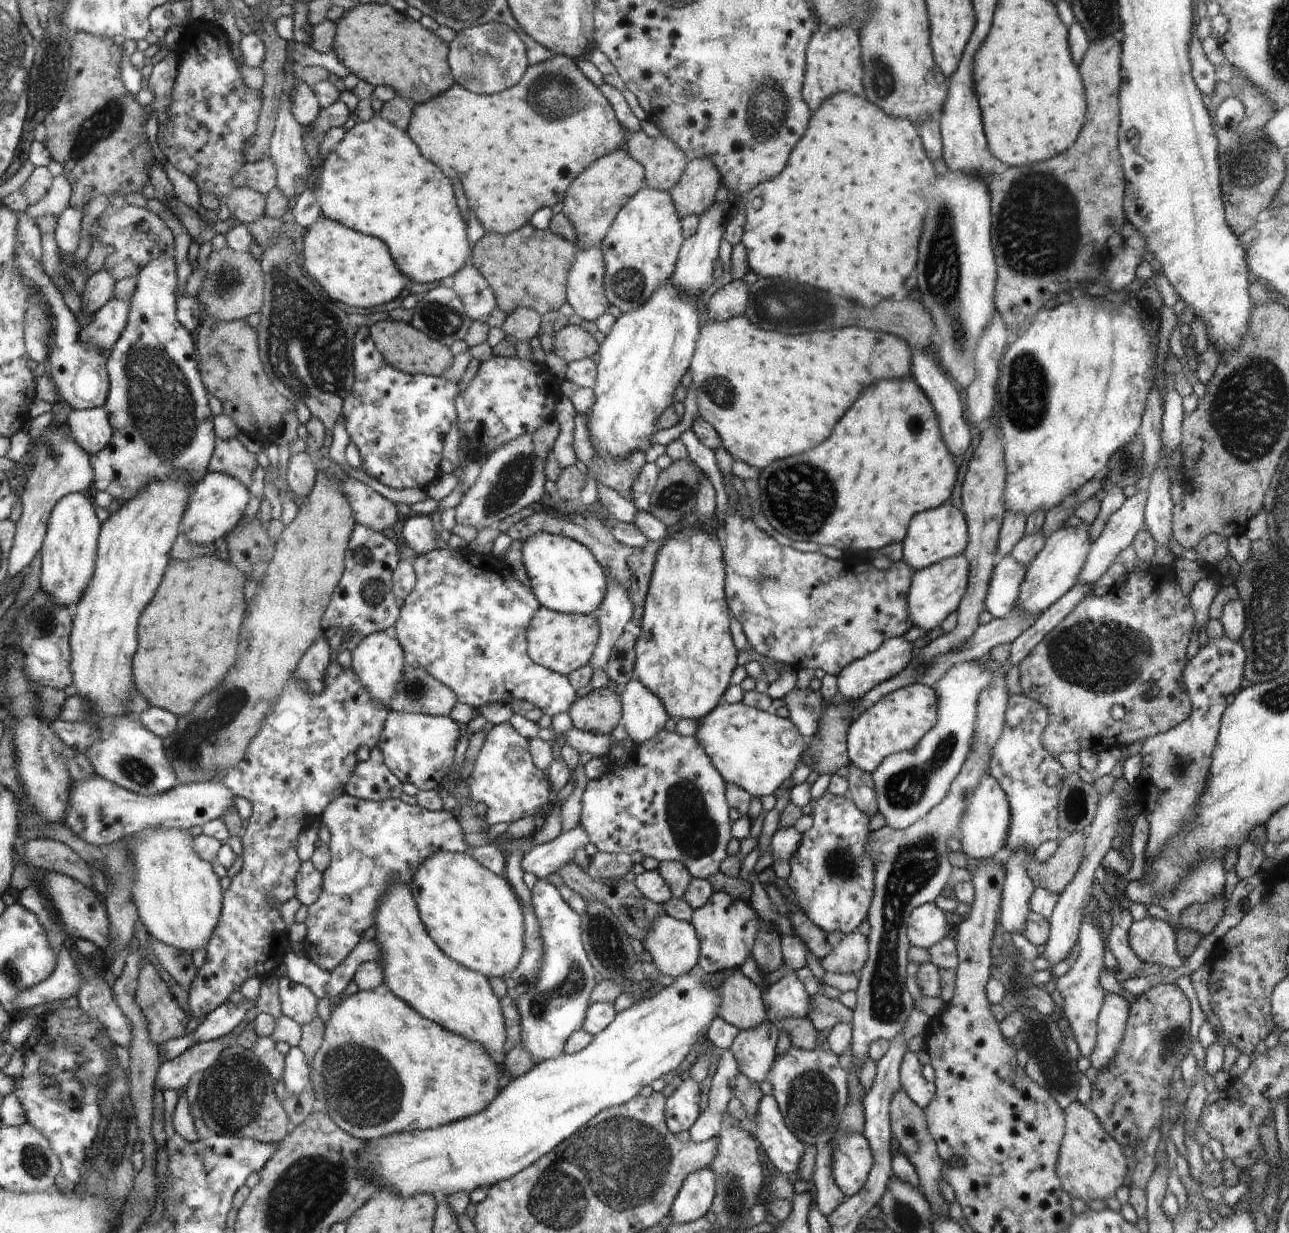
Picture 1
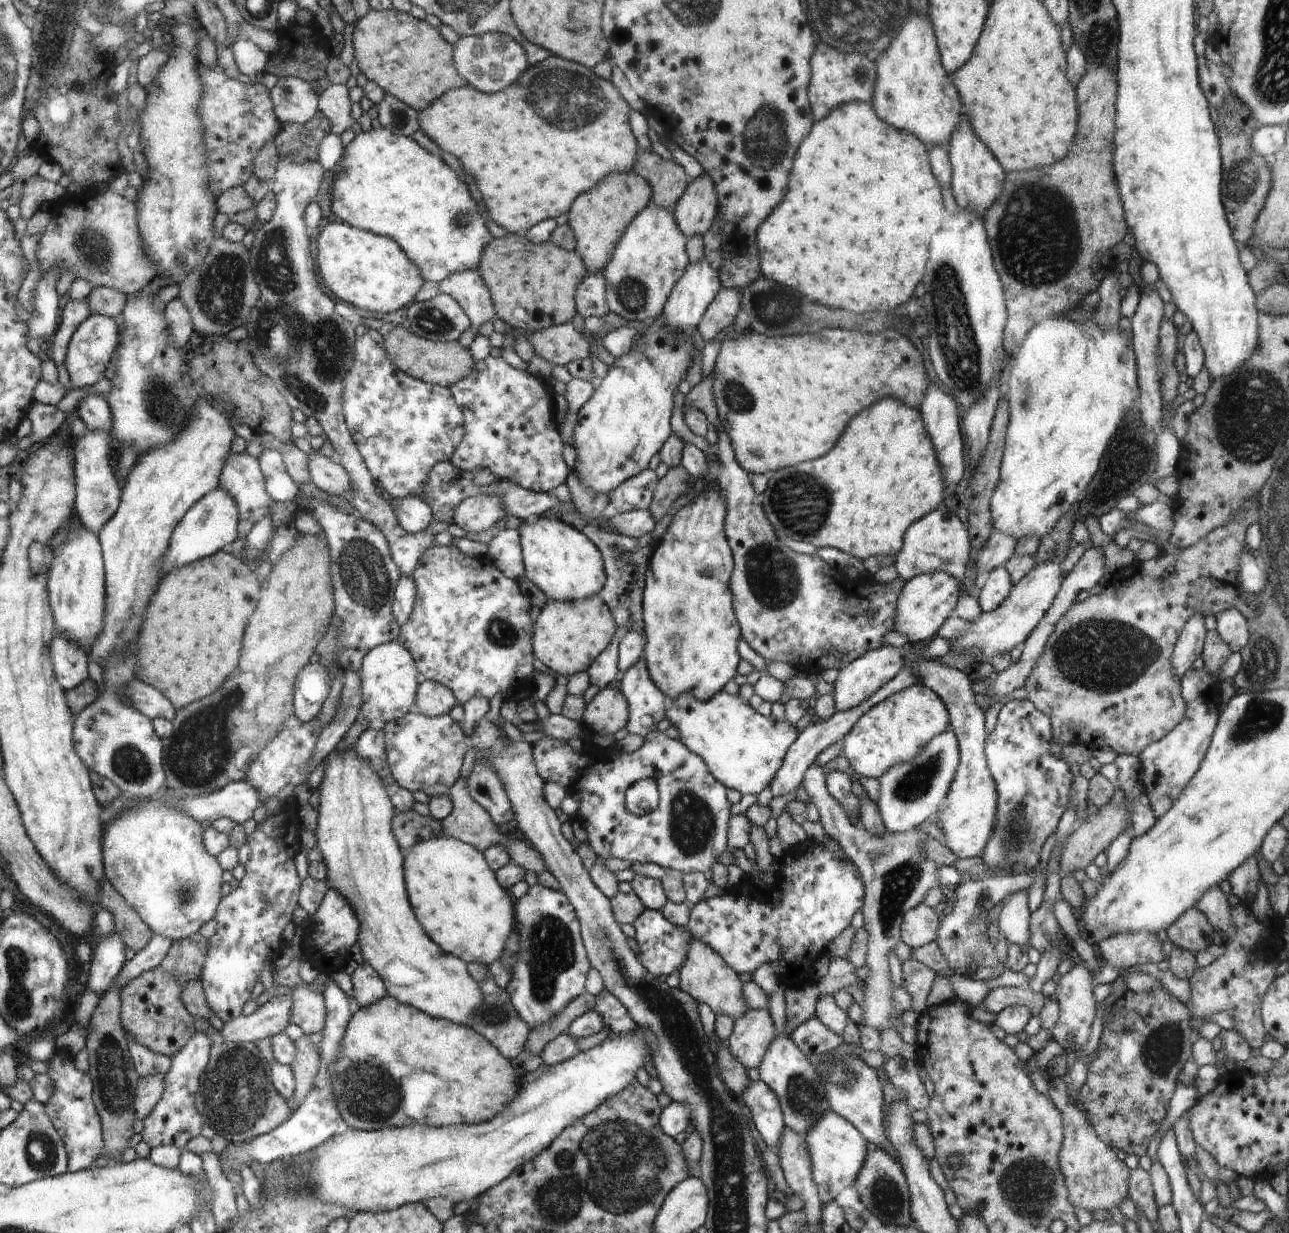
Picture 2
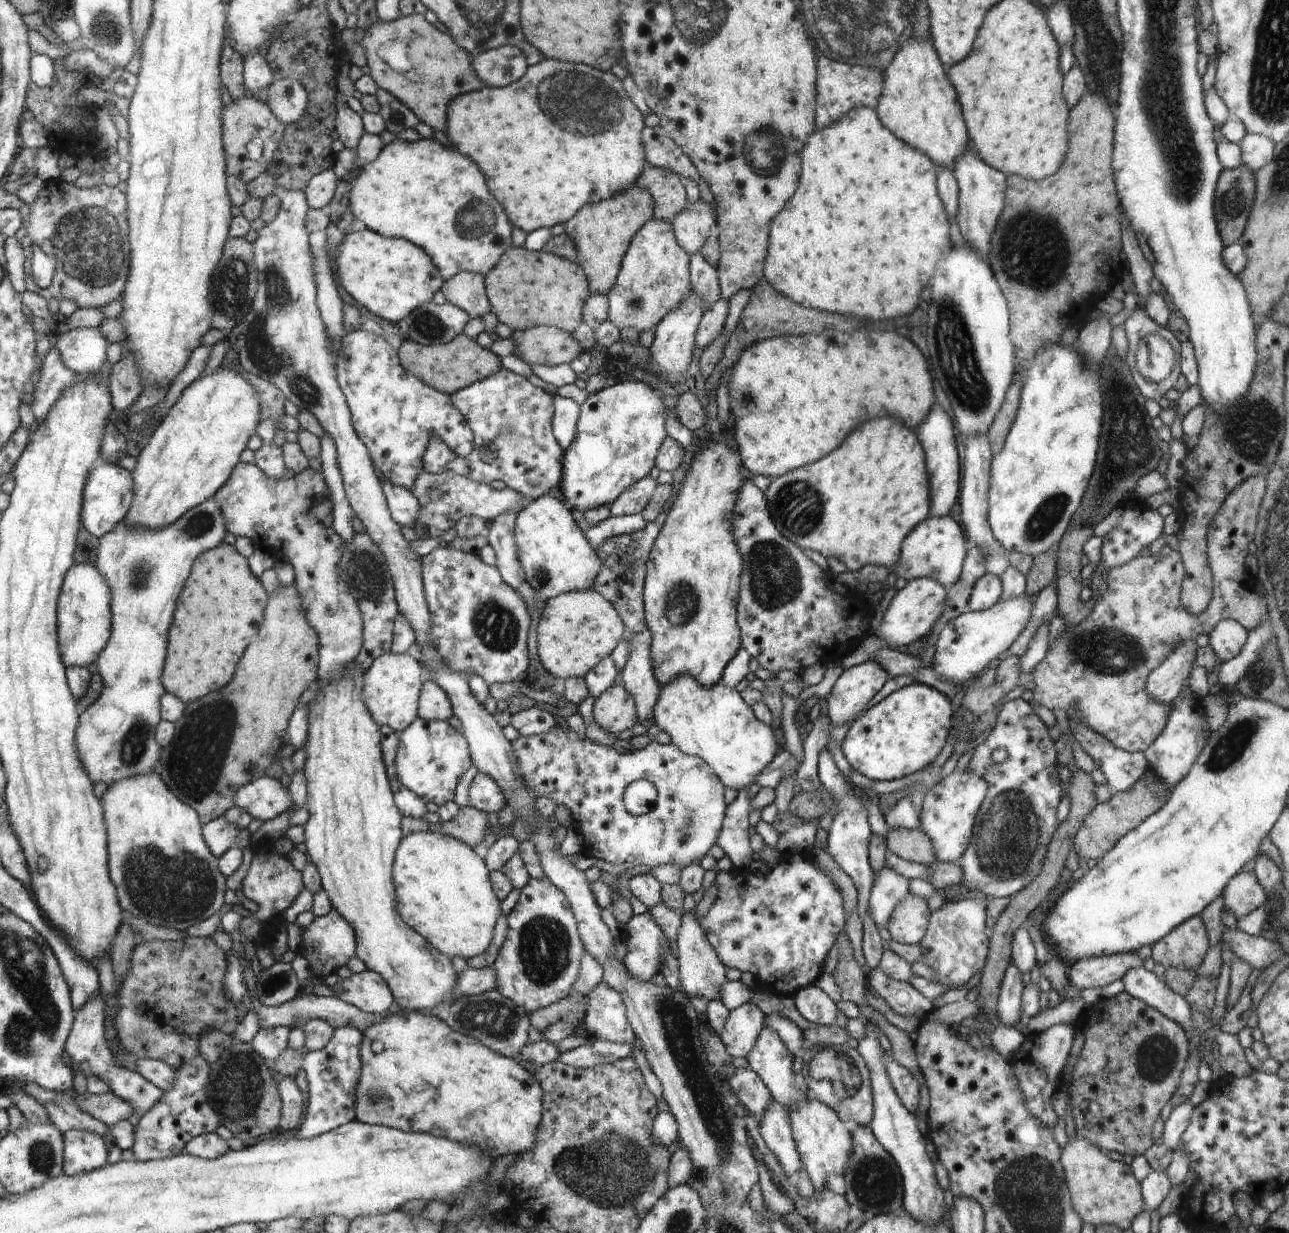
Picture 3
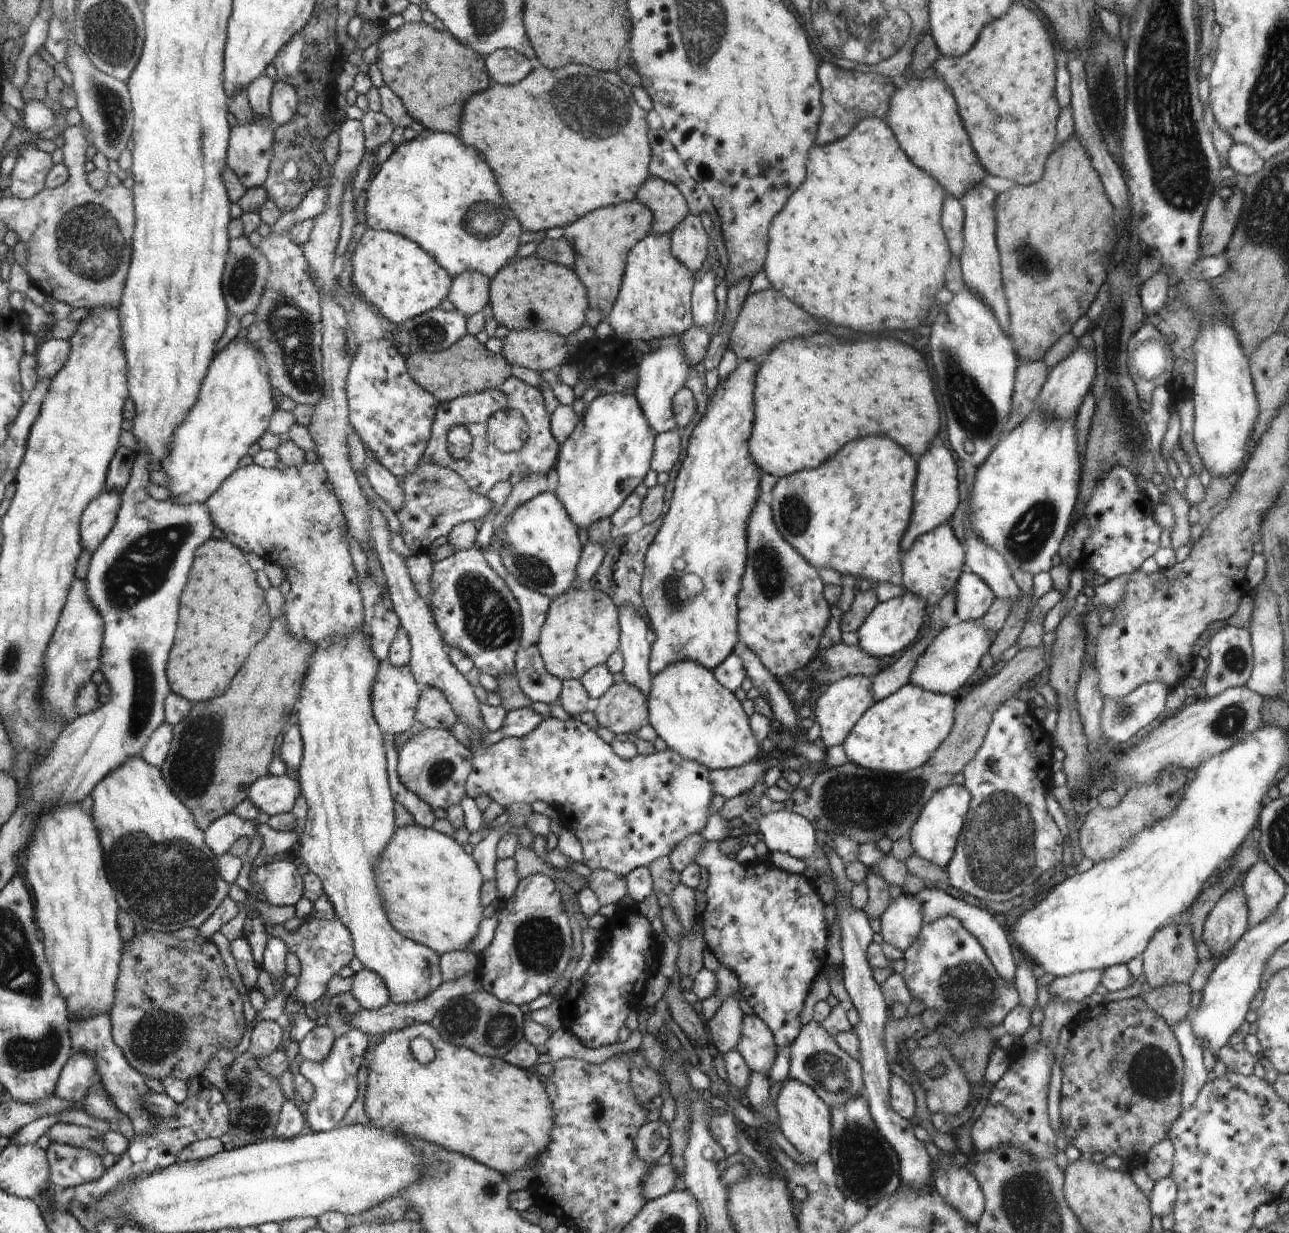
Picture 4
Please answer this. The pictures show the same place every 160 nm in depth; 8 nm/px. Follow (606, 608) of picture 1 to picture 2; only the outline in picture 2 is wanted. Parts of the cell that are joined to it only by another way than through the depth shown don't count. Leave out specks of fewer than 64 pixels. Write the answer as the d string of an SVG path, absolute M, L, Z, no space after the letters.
M618 626L611 644L603 650L598 660L587 670L589 681L591 684L594 684L594 686L603 689L615 683L614 678L616 678L619 669L619 642L625 633L626 630Z

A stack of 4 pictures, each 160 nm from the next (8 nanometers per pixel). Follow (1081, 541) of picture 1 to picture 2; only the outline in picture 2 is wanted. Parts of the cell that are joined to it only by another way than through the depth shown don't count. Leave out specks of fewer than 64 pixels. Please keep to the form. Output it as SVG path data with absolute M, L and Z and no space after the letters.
M1053 560L1036 564L1018 584L1013 585L1010 596L998 609L983 613L978 620L972 622L952 615L944 622L938 636L950 640L954 644L954 650L960 655L971 655L975 662L990 662L992 657L1010 653L1012 649L1022 646L1046 616L1047 610L1055 601L1056 593L1062 588L1063 578L1060 564L1057 565Z

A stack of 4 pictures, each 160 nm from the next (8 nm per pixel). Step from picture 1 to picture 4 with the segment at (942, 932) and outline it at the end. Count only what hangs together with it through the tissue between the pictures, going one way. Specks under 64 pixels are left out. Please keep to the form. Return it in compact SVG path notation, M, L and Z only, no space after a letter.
M906 892L890 901L879 919L883 941L902 952L914 944L924 925L921 903Z

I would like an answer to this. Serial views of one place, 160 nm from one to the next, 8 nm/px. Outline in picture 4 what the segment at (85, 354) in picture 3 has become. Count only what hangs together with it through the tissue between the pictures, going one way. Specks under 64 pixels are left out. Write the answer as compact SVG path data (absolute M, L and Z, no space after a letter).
M50 339L45 342L35 356L38 360L37 372L39 380L52 379L65 367L71 355L71 342L60 339Z

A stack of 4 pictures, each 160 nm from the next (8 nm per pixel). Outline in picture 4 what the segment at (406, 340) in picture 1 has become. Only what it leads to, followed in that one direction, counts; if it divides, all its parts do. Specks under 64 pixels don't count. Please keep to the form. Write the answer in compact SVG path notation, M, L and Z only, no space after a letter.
M466 333L446 351L414 352L407 360L411 378L424 390L431 392L440 403L450 402L456 397L498 389L511 376L511 364L502 354L494 354L478 341L475 335Z

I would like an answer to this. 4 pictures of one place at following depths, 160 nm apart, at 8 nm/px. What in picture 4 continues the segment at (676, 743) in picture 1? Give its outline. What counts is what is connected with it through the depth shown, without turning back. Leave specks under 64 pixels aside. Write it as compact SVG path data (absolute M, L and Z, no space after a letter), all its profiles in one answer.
M551 716L540 721L533 731L530 731L526 736L504 737L502 740L489 745L480 745L474 749L474 768L466 782L466 794L475 799L483 795L489 796L494 802L498 802L500 806L514 805L516 803L529 804L537 800L548 802L556 808L562 810L562 824L578 837L583 848L582 862L593 870L606 869L616 874L619 877L625 877L631 870L639 867L648 867L654 860L661 856L666 856L676 846L676 844L688 834L699 833L706 824L710 808L710 801L714 791L712 790L710 770L703 764L696 761L685 759L683 755L679 755L676 751L666 749L664 751L655 751L650 755L636 755L632 760L622 760L616 753L613 752L610 743L606 743L596 731L591 729L585 722L574 718L568 720L558 720Z

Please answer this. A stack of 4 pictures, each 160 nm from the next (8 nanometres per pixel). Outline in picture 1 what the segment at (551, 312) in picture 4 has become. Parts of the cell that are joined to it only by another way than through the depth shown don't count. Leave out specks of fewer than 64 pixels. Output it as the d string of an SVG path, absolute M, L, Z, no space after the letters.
M531 224L514 233L483 234L473 249L472 265L486 279L493 290L497 306L504 312L526 307L540 316L567 302L567 278L573 269L577 246L549 230L538 230Z

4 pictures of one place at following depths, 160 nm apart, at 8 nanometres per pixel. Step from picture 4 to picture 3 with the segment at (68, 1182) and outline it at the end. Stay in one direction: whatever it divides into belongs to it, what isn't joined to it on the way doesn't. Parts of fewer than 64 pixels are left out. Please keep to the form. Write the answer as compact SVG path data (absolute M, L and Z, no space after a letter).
M73 1130L65 1133L65 1174L76 1177L109 1165L111 1149L104 1140L90 1131Z

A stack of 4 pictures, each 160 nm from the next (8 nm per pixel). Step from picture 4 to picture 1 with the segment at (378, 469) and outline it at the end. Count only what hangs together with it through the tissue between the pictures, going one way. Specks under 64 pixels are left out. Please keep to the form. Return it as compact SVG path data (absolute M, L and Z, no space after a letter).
M411 513L403 518L397 530L401 538L417 550L417 554L432 550L435 537L432 516Z

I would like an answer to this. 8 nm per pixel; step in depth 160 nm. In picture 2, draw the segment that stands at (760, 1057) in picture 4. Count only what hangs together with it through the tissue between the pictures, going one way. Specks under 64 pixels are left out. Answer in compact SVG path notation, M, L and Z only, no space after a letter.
M776 1035L762 1062L757 1066L760 1079L779 1097L782 1104L783 1121L786 1128L805 1134L816 1121L819 1121L831 1108L824 1094L828 1083L827 1074L820 1074L808 1056L795 1045L793 1036Z

